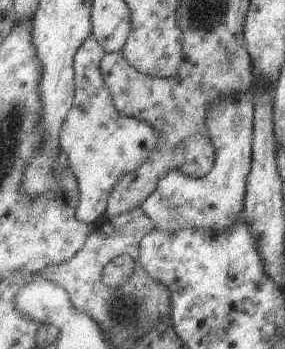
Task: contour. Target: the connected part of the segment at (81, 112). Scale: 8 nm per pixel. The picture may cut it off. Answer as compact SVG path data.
M89 36L77 50L74 63L76 102L60 131L61 151L67 154L80 185L76 216L88 224L99 223L105 218L115 186L124 175L138 170L160 144L160 135L154 126L148 125L145 120L123 115L116 108L100 70L105 54L104 47L94 36Z

